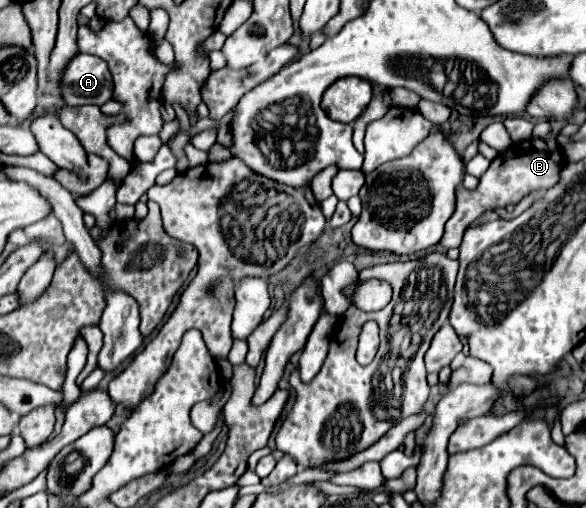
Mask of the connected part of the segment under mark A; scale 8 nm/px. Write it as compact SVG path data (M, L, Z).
M74 56L60 78L60 96L68 106L102 106L112 96L112 82L106 62L98 56Z

